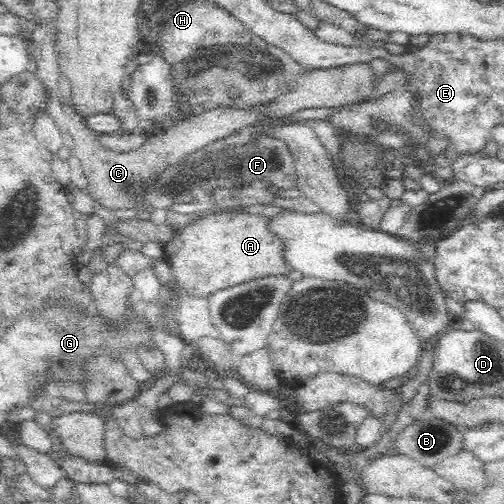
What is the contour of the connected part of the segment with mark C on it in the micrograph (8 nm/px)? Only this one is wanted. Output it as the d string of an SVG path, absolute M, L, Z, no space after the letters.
M42 18L40 22L35 23L27 37L30 43L29 53L38 67L35 74L48 84L47 116L62 133L63 146L68 148L72 156L80 160L83 172L89 180L88 194L96 202L112 210L126 206L130 208L133 204L131 201L135 192L134 188L140 189L144 180L152 178L166 164L172 164L192 152L198 152L206 144L212 144L230 134L239 133L244 128L255 127L256 129L262 125L272 126L273 122L280 118L291 121L291 116L300 110L340 109L346 105L359 103L371 95L374 85L374 76L369 66L344 66L344 68L330 70L306 71L291 80L291 86L286 93L272 98L269 102L246 106L246 108L214 107L213 110L205 111L201 116L192 117L182 124L154 134L154 138L148 139L139 149L127 153L115 153L101 143L99 134L86 125L86 120L73 110L72 104L62 105L60 103L57 81L61 75L55 58L56 42L58 42L56 25L54 18Z

